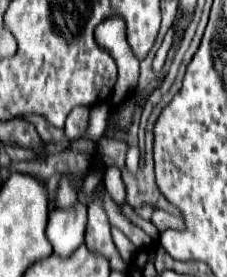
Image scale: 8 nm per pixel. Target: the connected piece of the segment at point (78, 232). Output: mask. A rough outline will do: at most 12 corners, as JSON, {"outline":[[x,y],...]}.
{"outline":[[85,205],[51,211],[47,239],[69,257],[85,233]]}

